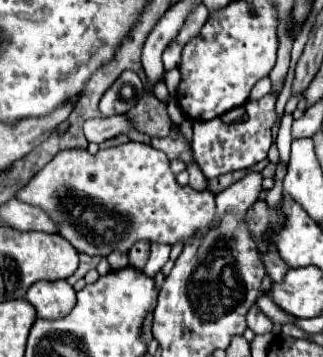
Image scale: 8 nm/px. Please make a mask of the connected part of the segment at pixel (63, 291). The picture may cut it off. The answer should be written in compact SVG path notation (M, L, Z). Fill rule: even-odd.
M65 280L35 282L27 290L25 300L33 304L39 318L47 318L47 320L57 320L57 318L67 316L77 304L75 290Z

